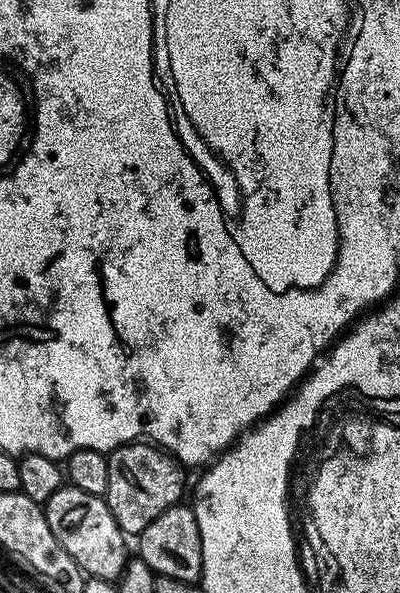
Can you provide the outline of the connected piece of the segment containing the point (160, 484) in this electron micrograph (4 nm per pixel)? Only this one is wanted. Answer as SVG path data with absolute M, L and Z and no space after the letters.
M152 443L121 445L108 454L108 458L109 474L104 499L115 523L119 523L126 535L140 535L151 519L159 519L167 507L178 504L184 493L186 496L186 470L181 462Z

